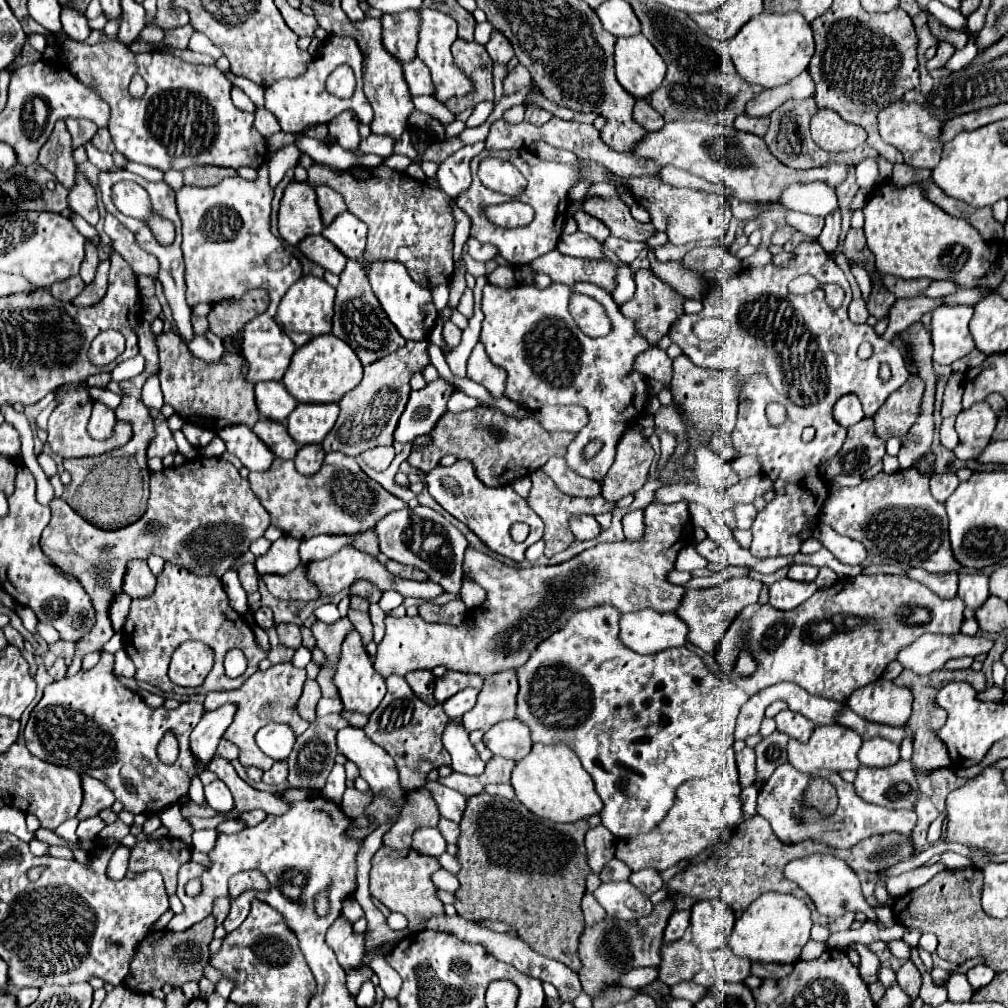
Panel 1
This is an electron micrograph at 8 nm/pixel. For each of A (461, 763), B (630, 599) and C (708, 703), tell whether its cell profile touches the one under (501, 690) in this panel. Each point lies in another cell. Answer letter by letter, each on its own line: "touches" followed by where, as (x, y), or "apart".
A: touches (465, 729)
B: touches (500, 671)
C: touches (517, 692)

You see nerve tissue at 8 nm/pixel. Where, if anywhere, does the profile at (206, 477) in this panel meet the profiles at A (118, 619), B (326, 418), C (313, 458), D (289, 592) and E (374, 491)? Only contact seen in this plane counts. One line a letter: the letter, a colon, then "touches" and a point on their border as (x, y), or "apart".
A: touches (109, 608)
B: apart
C: apart
D: apart
E: touches (259, 501)

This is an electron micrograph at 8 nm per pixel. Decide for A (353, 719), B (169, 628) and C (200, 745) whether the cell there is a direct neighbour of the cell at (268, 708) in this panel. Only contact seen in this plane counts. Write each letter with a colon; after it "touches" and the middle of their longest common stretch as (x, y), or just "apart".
A: apart
B: touches (233, 689)
C: touches (232, 716)

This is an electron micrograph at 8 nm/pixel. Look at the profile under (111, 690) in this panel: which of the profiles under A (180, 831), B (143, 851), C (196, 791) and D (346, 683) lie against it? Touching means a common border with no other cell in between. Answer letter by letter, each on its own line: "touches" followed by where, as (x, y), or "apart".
A: touches (166, 806)
B: apart
C: touches (189, 781)
D: apart

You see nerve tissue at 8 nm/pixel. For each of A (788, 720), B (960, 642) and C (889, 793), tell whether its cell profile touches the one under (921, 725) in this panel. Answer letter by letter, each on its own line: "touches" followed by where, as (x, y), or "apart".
A: apart
B: touches (923, 674)
C: touches (912, 766)

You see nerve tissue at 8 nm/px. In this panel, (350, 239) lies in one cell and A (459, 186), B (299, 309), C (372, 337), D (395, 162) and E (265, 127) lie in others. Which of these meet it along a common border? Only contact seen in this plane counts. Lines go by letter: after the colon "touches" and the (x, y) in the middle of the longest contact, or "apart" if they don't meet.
A: apart
B: apart
C: touches (356, 261)
D: apart
E: apart

